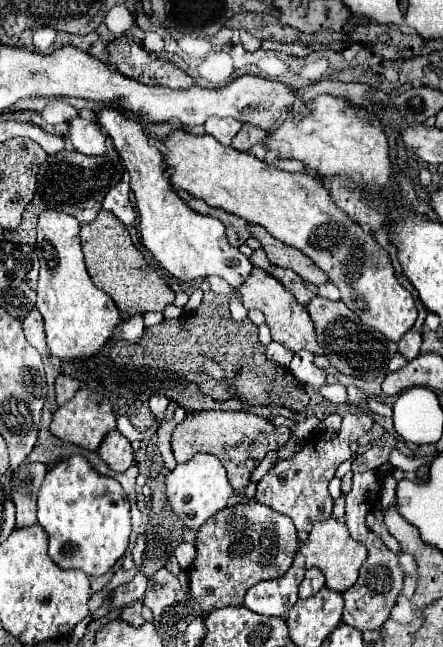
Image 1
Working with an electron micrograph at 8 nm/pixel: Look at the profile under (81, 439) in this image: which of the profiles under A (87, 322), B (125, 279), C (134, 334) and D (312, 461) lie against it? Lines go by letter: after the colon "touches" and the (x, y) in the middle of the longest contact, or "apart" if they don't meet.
A: apart
B: apart
C: apart
D: apart

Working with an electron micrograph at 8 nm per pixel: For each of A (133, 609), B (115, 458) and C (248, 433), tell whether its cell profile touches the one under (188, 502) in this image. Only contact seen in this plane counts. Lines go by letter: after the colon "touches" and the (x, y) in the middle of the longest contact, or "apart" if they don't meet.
A: apart
B: apart
C: touches (221, 464)

